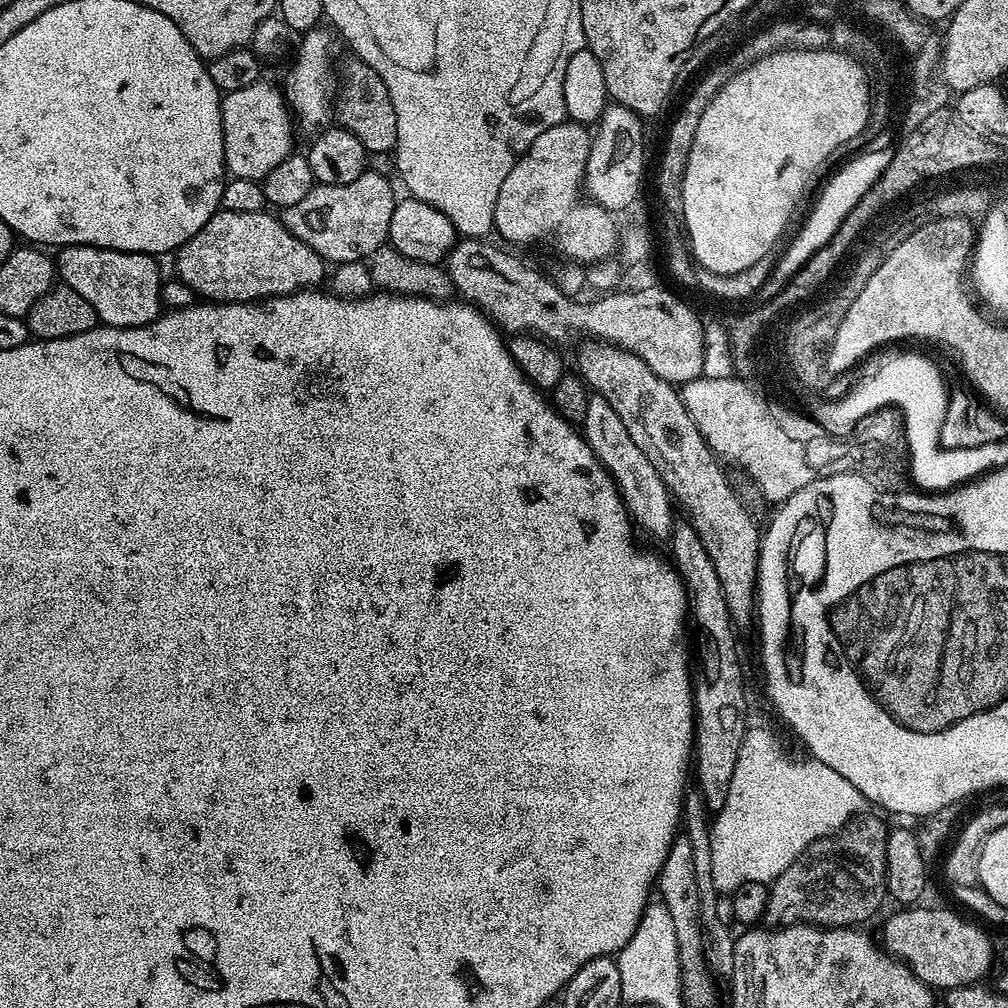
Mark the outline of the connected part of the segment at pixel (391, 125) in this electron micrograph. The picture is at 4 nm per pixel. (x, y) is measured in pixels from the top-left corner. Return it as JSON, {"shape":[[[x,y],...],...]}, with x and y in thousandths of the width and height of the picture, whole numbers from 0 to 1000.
{"shape":[[[356,58],[341,67],[341,80],[336,80],[335,94],[331,99],[331,115],[336,126],[343,128],[366,153],[373,151],[388,152],[395,141],[395,113],[391,113],[391,101],[387,101],[387,89],[383,89],[383,81]]]}

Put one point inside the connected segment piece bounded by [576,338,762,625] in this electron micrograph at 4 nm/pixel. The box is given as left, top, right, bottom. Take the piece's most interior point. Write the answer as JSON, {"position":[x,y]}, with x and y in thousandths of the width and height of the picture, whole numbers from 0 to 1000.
{"position":[646,405]}

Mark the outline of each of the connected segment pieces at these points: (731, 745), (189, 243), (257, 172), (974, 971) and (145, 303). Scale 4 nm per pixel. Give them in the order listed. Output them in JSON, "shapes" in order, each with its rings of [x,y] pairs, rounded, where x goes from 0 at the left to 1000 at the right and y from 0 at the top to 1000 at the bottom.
{"shapes":[[[[727,616],[718,617],[716,627],[706,627],[712,643],[712,659],[692,659],[688,674],[688,705],[688,770],[703,805],[711,806],[719,799],[724,773],[735,747],[736,732],[742,723],[742,694],[738,683],[736,661],[732,655]]],[[[215,208],[174,251],[174,273],[181,281],[191,287],[195,295],[216,302],[249,302],[255,298],[264,298],[271,294],[288,294],[291,290],[301,290],[311,284],[317,284],[323,278],[323,259],[304,240],[296,240],[288,228],[284,228],[281,217],[269,214],[269,209],[252,212],[232,212]]],[[[255,81],[244,85],[244,89],[232,89],[231,91],[221,92],[218,100],[218,108],[220,109],[220,129],[222,130],[222,165],[225,174],[230,177],[244,177],[245,179],[261,180],[264,173],[268,173],[268,169],[272,169],[272,165],[276,165],[276,161],[280,161],[285,155],[291,154],[290,147],[290,127],[292,128],[292,115],[288,110],[286,102],[282,100],[281,90],[277,86],[274,87],[270,83],[262,83],[263,81]]],[[[913,901],[889,903],[877,917],[875,939],[882,948],[899,956],[902,962],[926,982],[958,980],[967,977],[986,960],[984,937],[968,917],[955,913],[940,901]]],[[[68,242],[59,247],[60,255],[54,261],[63,285],[77,288],[89,304],[93,304],[96,318],[108,325],[136,325],[142,321],[153,319],[160,313],[159,285],[161,274],[155,263],[156,255],[146,250],[118,250],[108,246],[94,246],[84,242]]]]}

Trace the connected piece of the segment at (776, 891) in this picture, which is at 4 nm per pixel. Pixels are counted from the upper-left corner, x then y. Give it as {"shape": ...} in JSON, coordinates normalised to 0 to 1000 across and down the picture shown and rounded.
{"shape":[[[854,808],[841,814],[831,825],[810,833],[772,871],[762,883],[757,916],[763,921],[783,921],[789,917],[807,917],[809,921],[843,921],[860,918],[860,913],[879,894],[879,835],[883,824],[869,810]]]}

